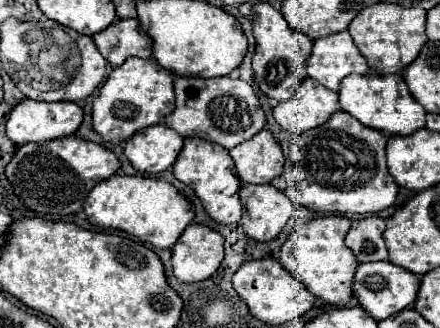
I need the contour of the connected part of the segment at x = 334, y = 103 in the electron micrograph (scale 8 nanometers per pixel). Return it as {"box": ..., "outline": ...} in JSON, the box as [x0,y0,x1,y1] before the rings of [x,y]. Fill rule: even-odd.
{"box":[274,77,338,135],"outline":[[[306,77],[292,99],[274,107],[274,119],[282,129],[302,135],[304,131],[326,123],[338,109],[338,95],[322,87],[318,81]]]}

